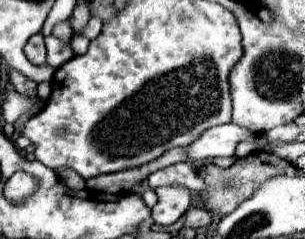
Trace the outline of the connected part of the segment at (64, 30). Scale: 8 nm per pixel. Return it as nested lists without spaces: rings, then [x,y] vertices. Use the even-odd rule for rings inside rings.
[[[66,19],[66,21],[60,21],[60,23],[56,23],[56,27],[54,27],[54,31],[52,31],[56,37],[60,37],[60,39],[64,39],[64,41],[68,41],[70,37],[72,37],[72,25],[70,25],[70,19]]]

